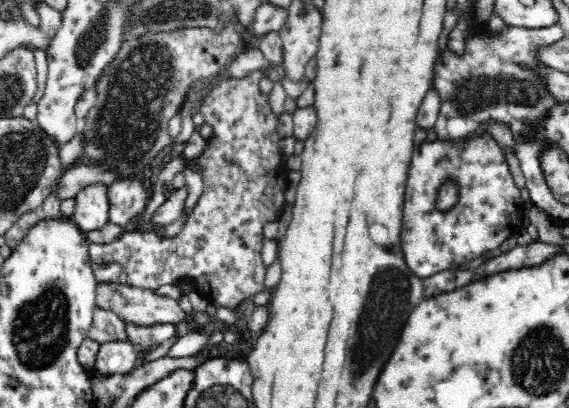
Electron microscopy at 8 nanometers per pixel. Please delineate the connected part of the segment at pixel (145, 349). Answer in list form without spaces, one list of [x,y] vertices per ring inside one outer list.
[[[127,320],[124,328],[126,340],[134,347],[139,360],[176,334],[176,324],[173,323],[139,325]]]

